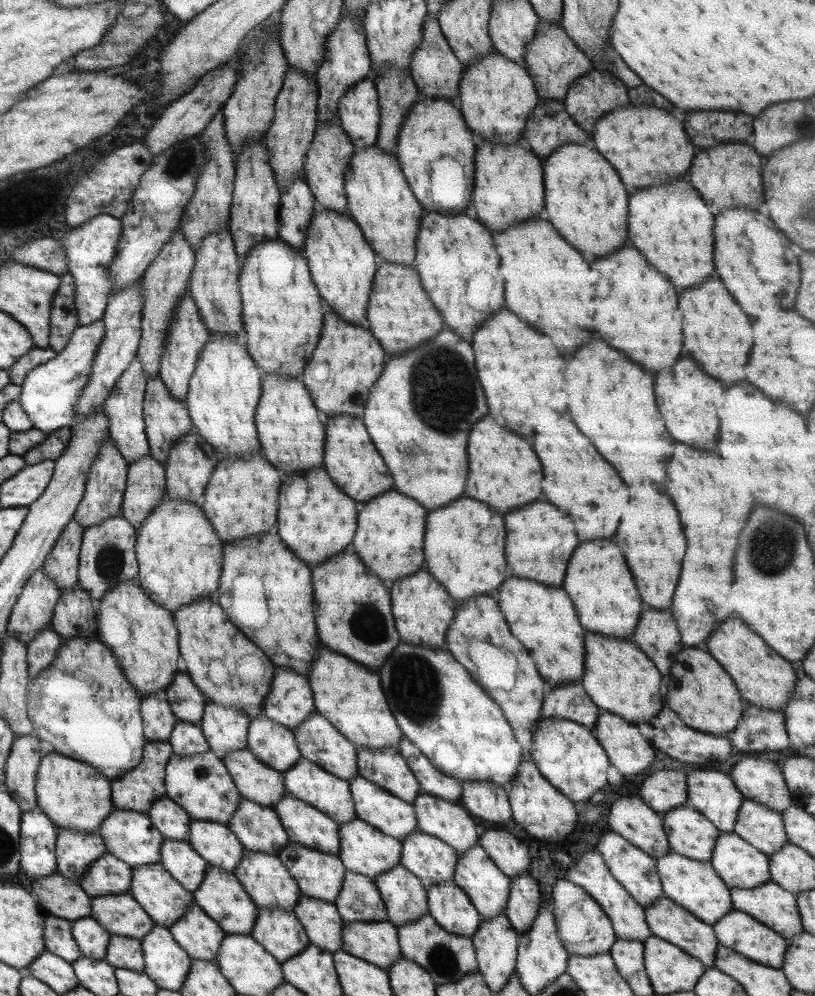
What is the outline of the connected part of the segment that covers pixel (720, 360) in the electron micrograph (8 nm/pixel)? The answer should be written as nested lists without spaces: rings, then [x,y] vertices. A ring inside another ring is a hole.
[[[707,280],[679,294],[679,310],[683,314],[683,344],[689,358],[693,358],[707,376],[725,386],[745,380],[743,368],[751,348],[751,324],[741,308],[733,302],[728,290],[717,280]]]

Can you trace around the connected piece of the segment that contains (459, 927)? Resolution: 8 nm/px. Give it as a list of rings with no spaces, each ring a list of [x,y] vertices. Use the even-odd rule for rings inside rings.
[[[453,880],[426,887],[428,915],[445,931],[471,938],[481,921],[476,908]]]

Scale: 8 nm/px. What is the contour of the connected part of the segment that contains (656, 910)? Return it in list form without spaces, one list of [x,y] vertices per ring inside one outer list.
[[[663,894],[651,906],[644,907],[645,920],[654,937],[674,944],[689,956],[696,958],[706,968],[714,966],[715,951],[718,940],[711,925],[695,918],[687,909],[675,904]]]

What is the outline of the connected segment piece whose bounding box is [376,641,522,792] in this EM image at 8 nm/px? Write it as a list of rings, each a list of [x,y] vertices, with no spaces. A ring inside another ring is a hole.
[[[400,641],[376,674],[402,736],[419,749],[435,770],[462,782],[490,782],[507,792],[522,761],[521,747],[499,708],[502,705],[491,700],[449,652],[444,648],[421,648]]]

